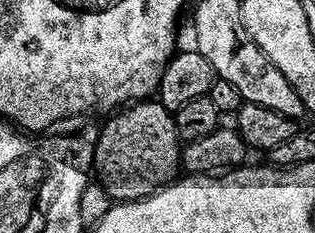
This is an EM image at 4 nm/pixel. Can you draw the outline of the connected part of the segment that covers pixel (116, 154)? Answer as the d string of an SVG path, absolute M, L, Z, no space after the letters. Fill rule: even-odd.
M148 98L120 107L112 116L115 117L103 129L98 129L93 161L94 175L99 175L96 176L98 183L111 195L112 201L140 200L176 179L181 168L181 141L175 129L174 115L164 104L158 99Z

